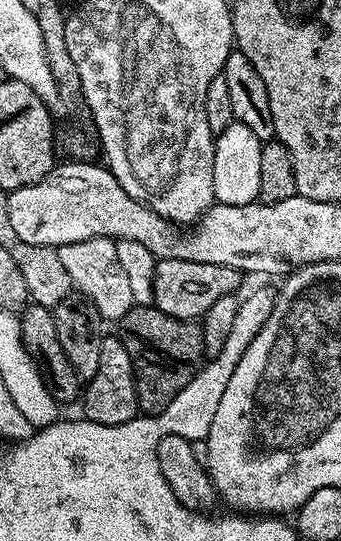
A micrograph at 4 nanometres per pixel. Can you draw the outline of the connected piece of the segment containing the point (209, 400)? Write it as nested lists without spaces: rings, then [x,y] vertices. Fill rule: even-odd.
[[[262,286],[239,301],[236,316],[233,318],[220,352],[213,355],[210,361],[203,363],[196,376],[170,402],[167,402],[161,411],[150,416],[152,428],[157,429],[159,440],[162,441],[164,436],[174,435],[182,436],[193,442],[205,441],[207,435],[210,434],[211,426],[213,426],[216,408],[220,404],[221,397],[224,396],[225,389],[228,388],[228,382],[232,380],[235,366],[243,358],[244,352],[255,336],[259,334],[260,329],[267,323],[268,317],[272,314],[275,300],[275,289]]]

